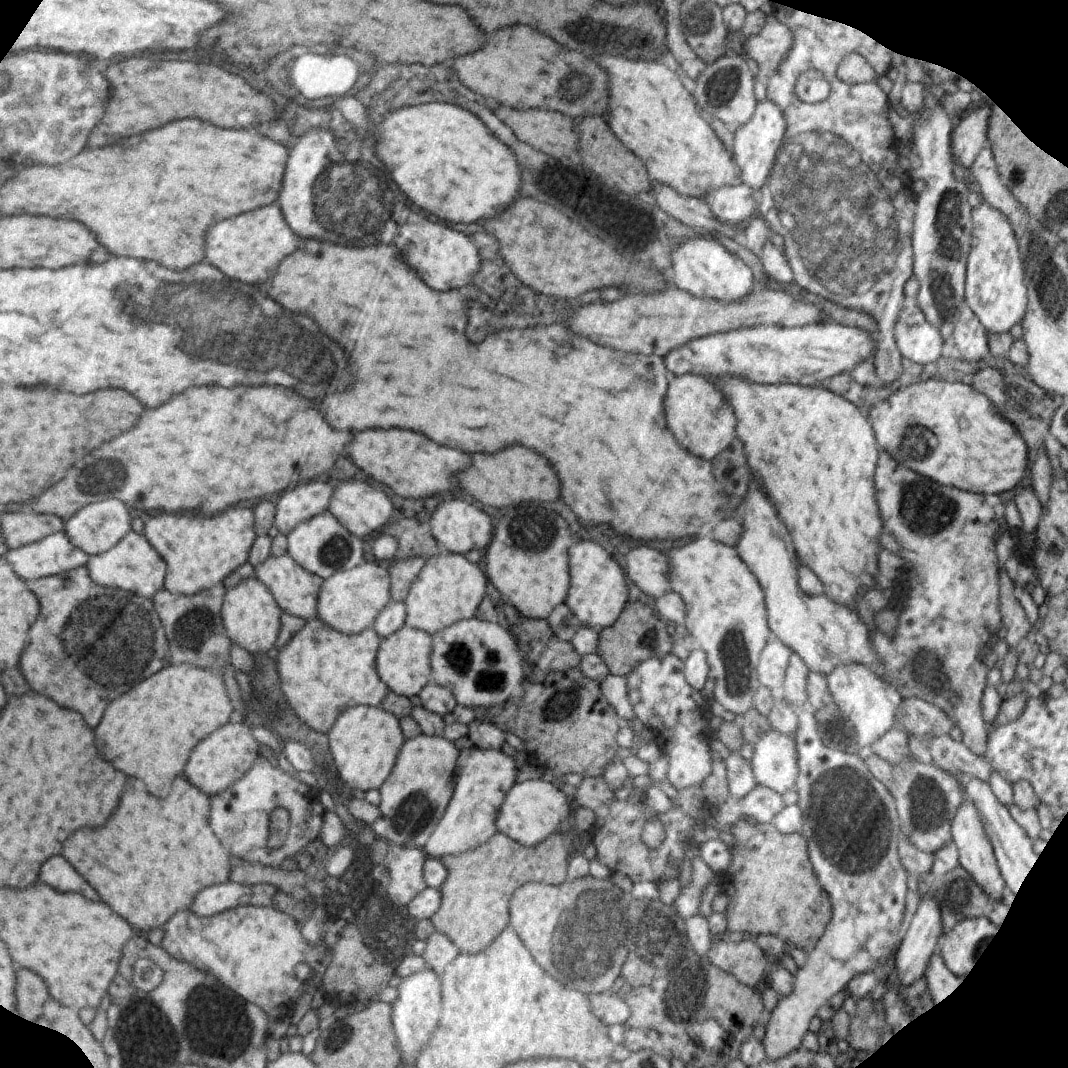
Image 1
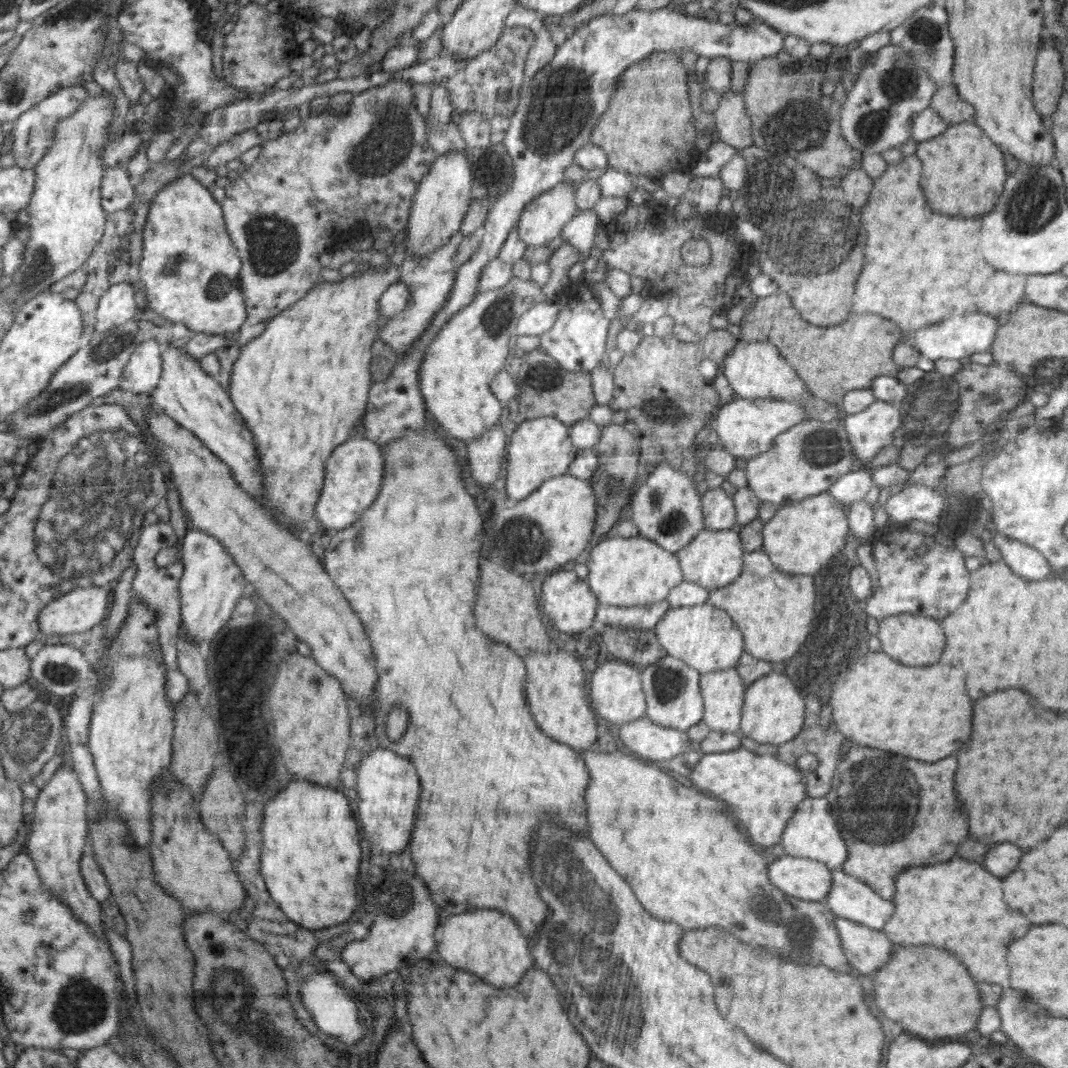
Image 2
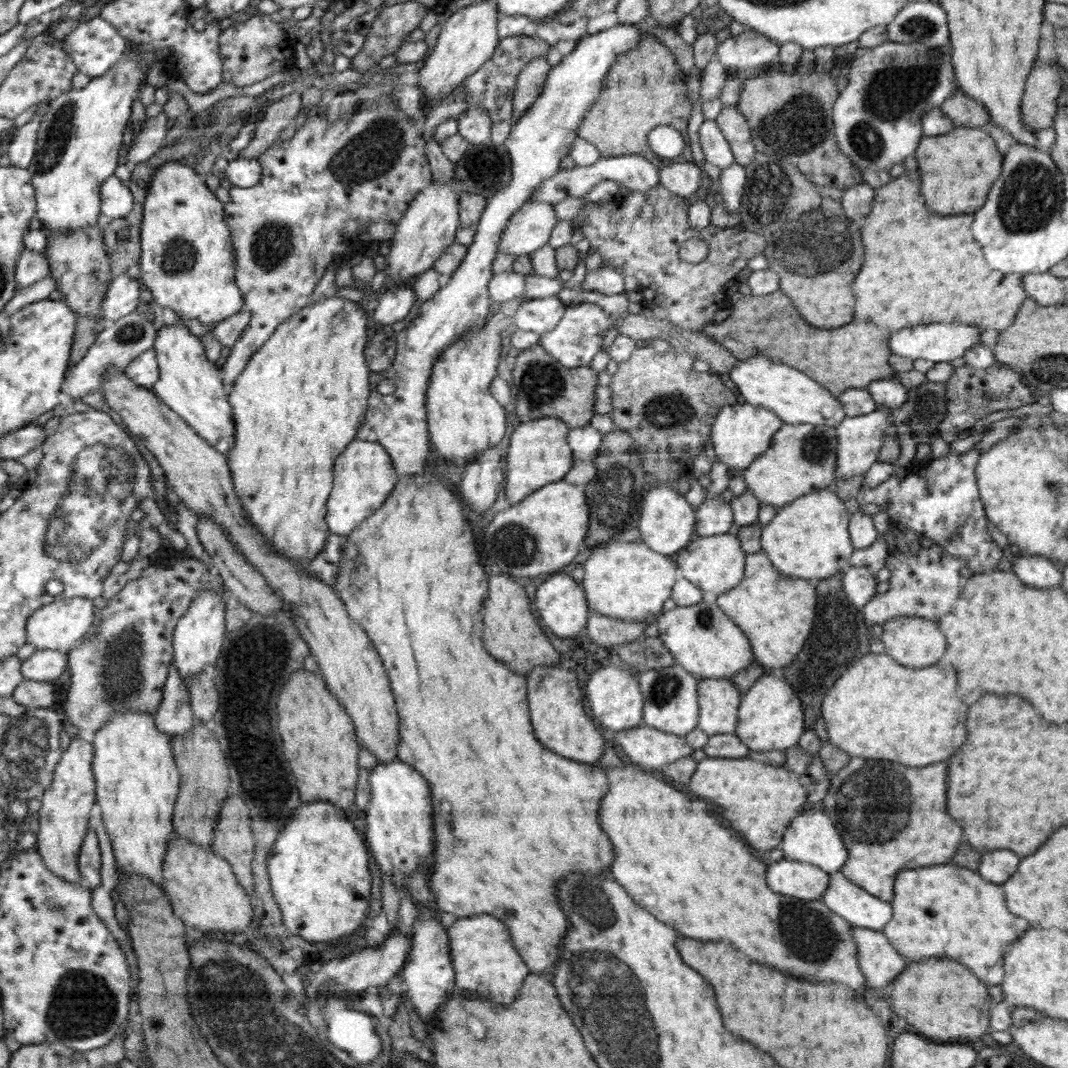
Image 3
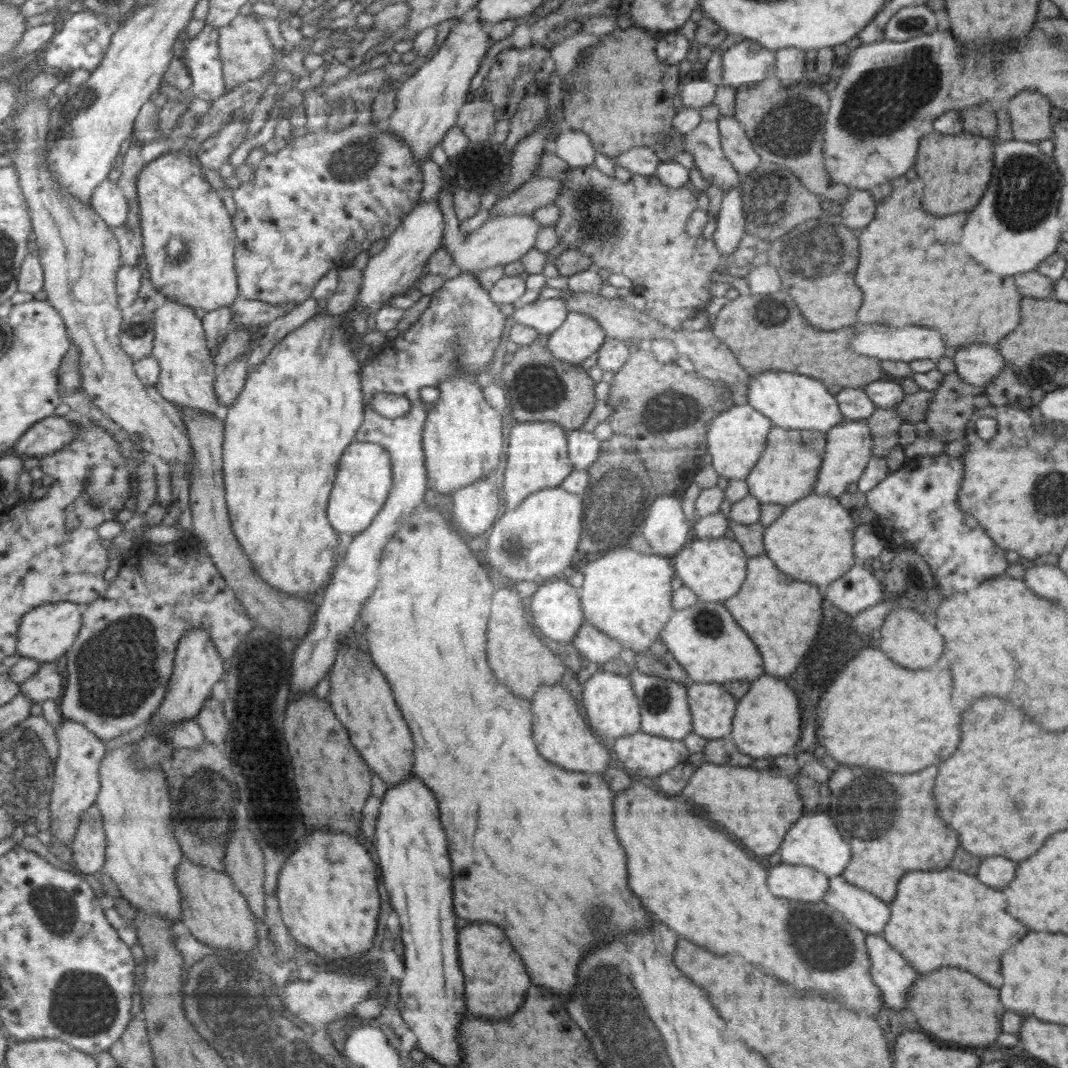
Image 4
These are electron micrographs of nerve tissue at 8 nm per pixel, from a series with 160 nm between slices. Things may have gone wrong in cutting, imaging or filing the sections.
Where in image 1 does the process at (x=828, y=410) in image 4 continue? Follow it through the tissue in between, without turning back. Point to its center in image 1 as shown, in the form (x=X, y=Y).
(x=532, y=811)

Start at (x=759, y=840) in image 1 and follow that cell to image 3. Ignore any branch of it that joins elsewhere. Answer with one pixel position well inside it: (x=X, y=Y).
(x=648, y=90)

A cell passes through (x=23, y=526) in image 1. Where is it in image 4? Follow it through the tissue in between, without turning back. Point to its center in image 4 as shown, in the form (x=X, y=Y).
(x=893, y=976)

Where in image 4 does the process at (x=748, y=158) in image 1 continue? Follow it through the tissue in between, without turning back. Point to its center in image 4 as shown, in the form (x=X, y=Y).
(x=49, y=633)

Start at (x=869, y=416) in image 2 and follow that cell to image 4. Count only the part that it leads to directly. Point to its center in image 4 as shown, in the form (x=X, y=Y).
(x=849, y=448)

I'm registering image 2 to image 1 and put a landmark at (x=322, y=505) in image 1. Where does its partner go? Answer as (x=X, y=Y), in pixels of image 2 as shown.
(x=645, y=717)

